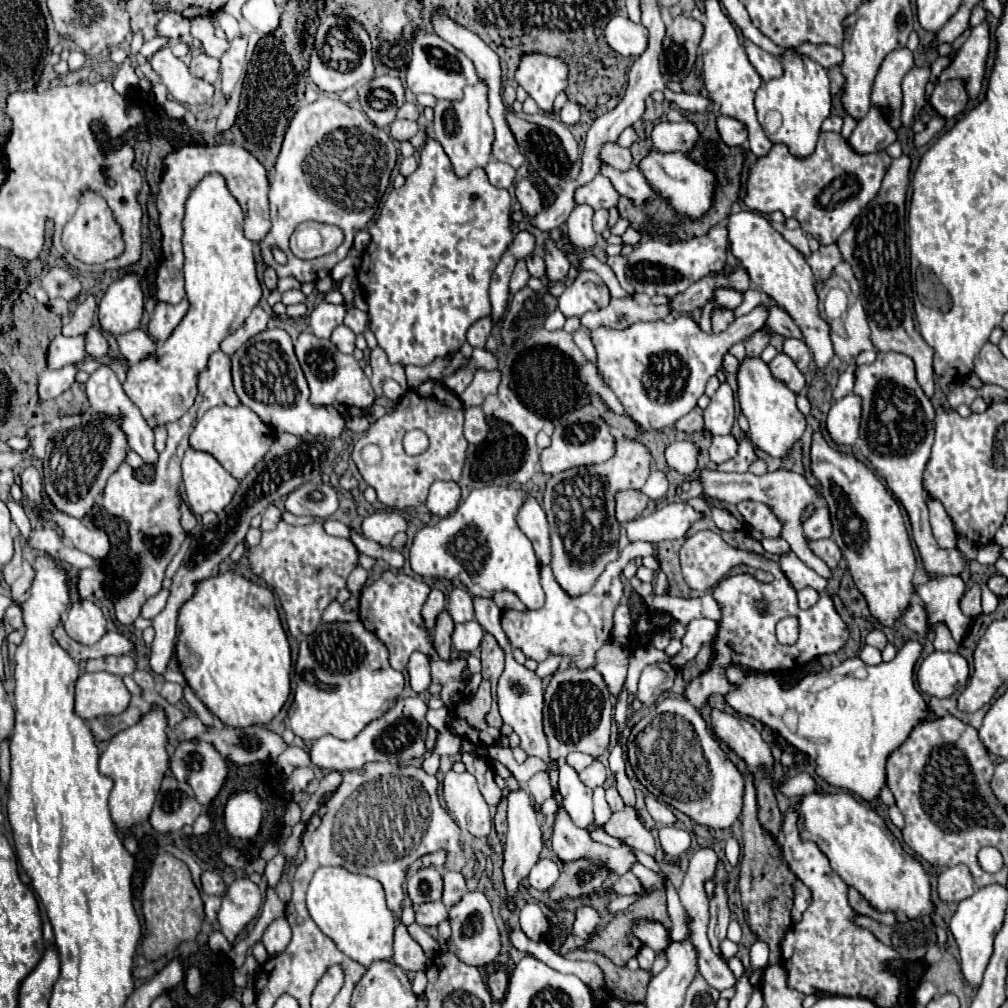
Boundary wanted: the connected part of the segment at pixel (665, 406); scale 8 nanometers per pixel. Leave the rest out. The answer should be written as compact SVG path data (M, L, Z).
M758 305L748 315L734 319L734 323L728 325L722 333L704 333L698 323L690 315L676 317L674 323L664 321L652 321L652 323L634 323L626 329L610 329L610 327L598 327L588 329L588 335L596 347L598 355L598 373L604 379L604 383L614 391L618 401L624 405L626 415L636 421L642 429L664 429L672 427L680 417L690 413L696 407L696 401L704 393L706 381L716 375L716 371L722 367L722 357L728 353L728 349L734 343L744 341L750 337L756 329L764 327L764 313L766 307Z

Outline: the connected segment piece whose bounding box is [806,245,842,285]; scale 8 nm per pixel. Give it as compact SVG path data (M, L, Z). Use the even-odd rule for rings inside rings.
M828 245L828 247L818 247L818 251L810 253L806 257L806 261L812 267L816 285L820 285L830 277L832 269L842 261L842 257L840 257L840 251L836 245Z

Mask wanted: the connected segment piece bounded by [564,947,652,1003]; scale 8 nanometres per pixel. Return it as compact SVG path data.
M576 947L572 951L568 951L564 955L566 959L582 959L582 961L594 961L604 969L606 975L606 991L624 1001L624 1003L642 1003L644 995L646 995L646 987L652 979L650 971L638 969L638 971L630 971L628 967L618 967L614 965L608 957L592 951L592 949L584 949L584 947Z

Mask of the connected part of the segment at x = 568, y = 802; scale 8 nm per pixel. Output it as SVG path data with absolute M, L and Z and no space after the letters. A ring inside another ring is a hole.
M564 763L560 767L560 777L558 777L558 789L564 797L564 807L568 809L572 821L586 829L594 823L592 815L592 789L588 789L580 779L578 773Z

